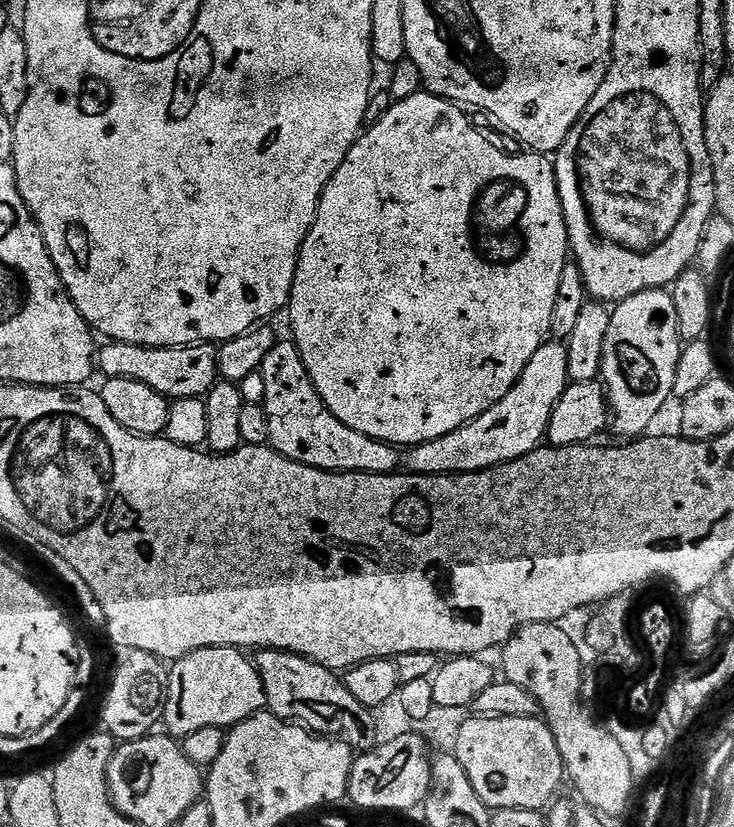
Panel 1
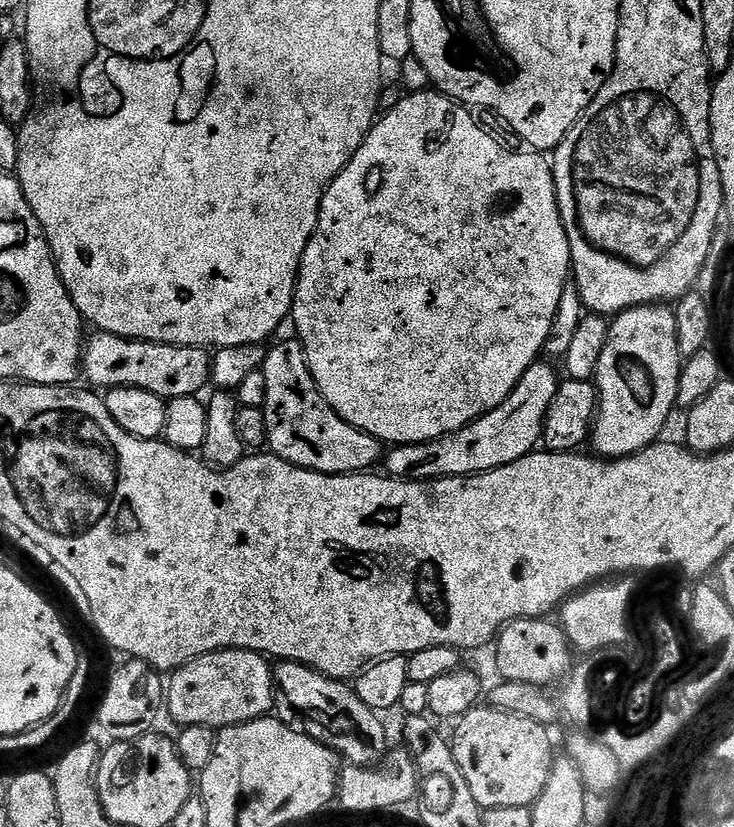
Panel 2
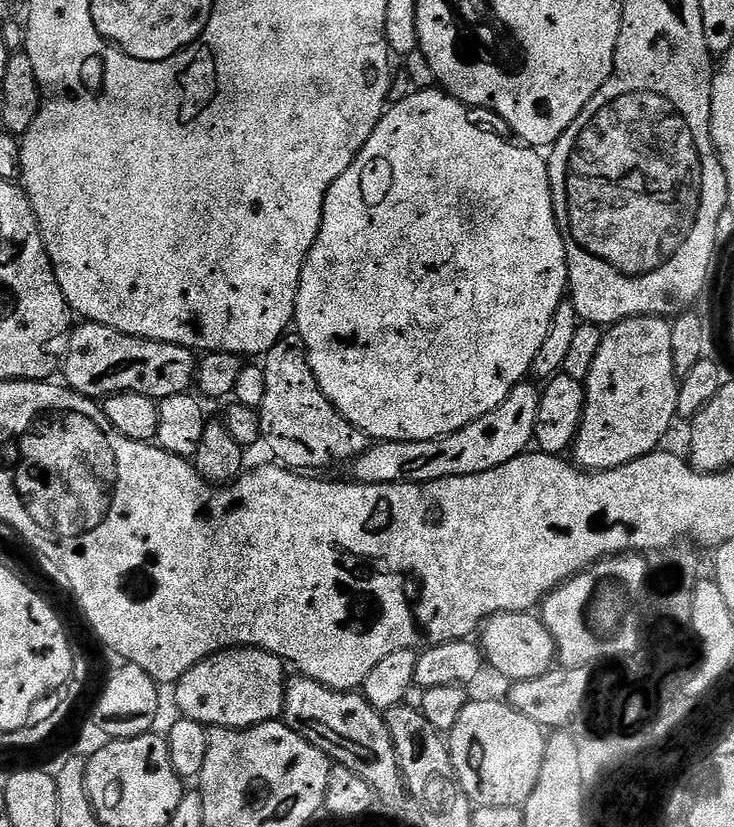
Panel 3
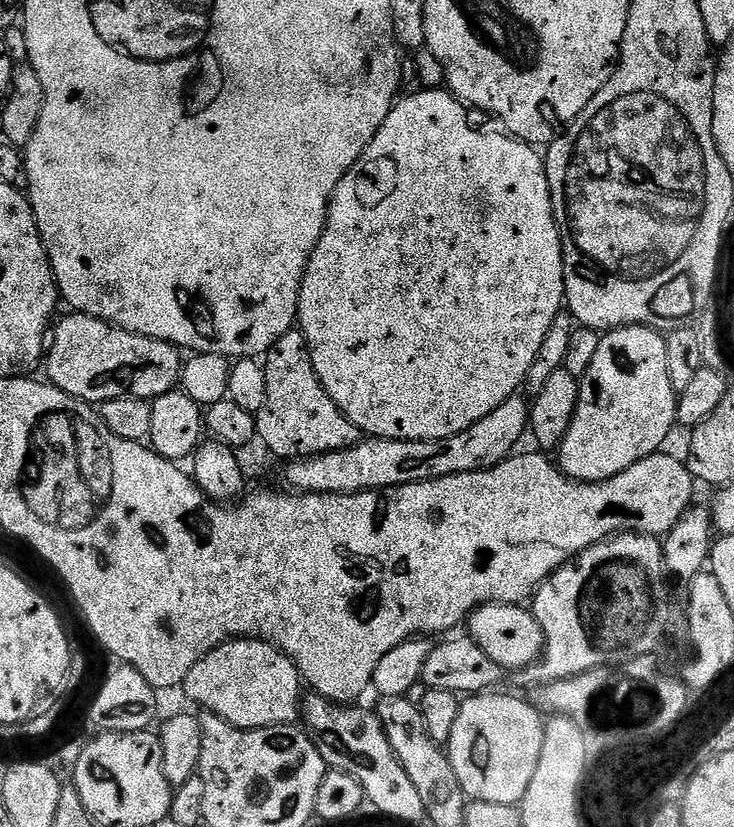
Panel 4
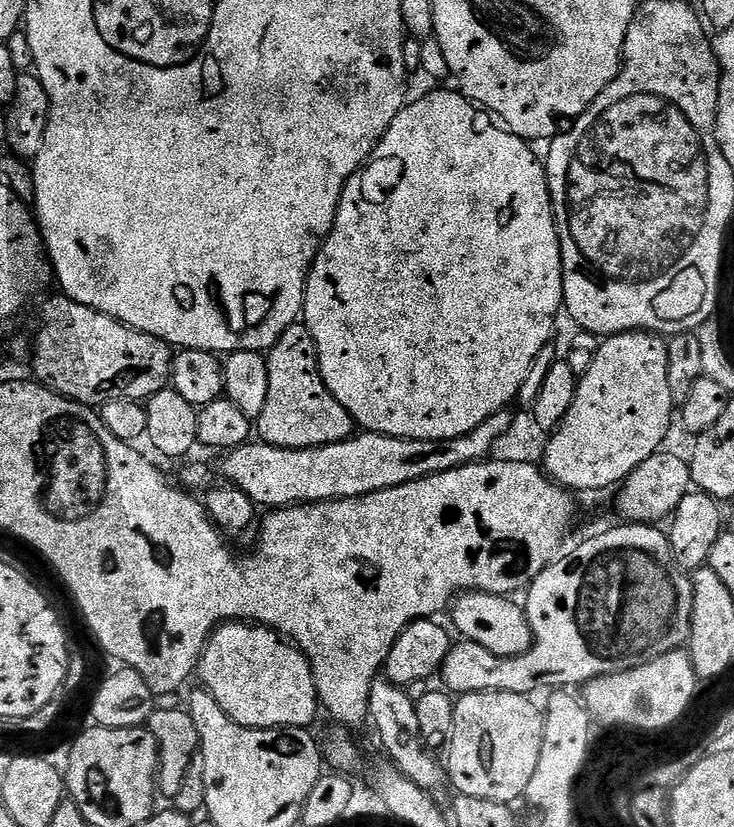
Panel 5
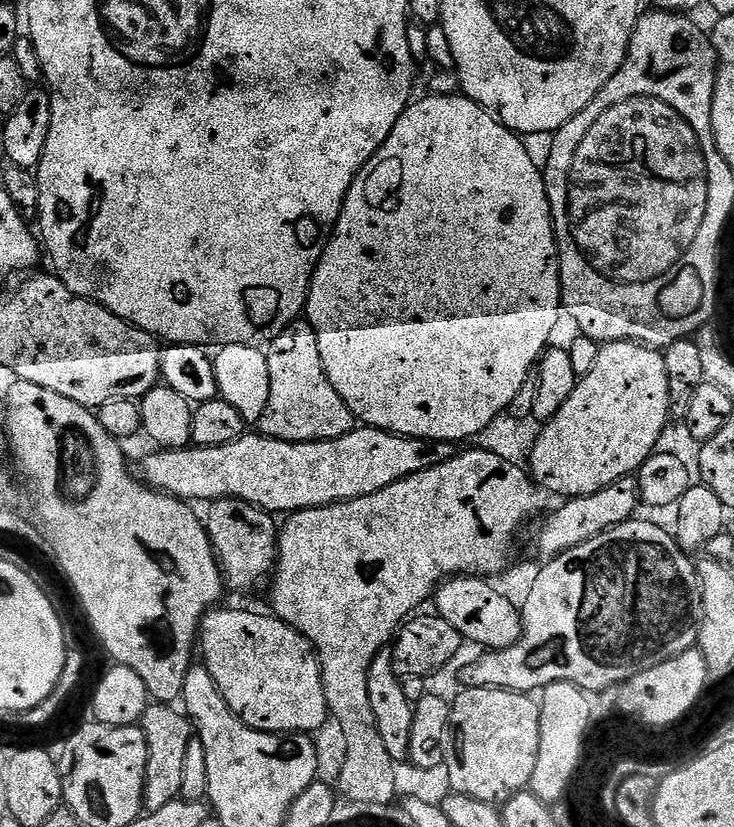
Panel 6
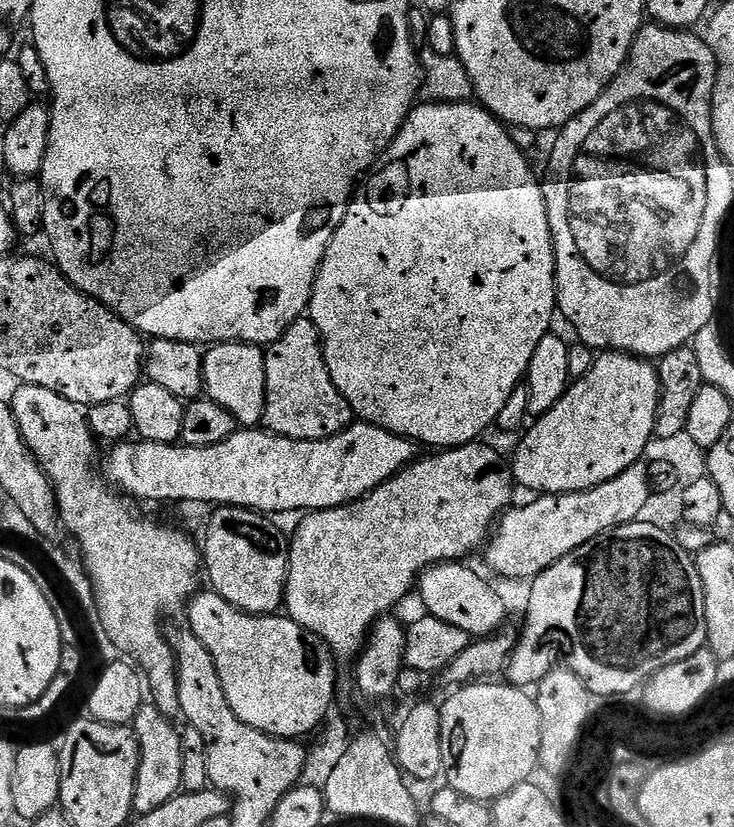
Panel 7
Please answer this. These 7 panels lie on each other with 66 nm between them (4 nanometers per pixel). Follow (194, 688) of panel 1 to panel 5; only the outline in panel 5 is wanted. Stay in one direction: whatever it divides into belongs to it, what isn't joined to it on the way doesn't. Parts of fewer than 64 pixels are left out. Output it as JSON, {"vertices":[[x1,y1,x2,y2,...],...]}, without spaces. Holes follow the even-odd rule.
{"vertices":[[225,622,213,632,208,640,208,644,204,647,204,652,200,656,200,666,198,669,199,683,214,698,214,702,218,702,218,706,222,706,222,710,226,710,226,714,238,726,243,728,308,728,316,720,316,712,318,713,318,697,316,694,316,683,314,682,314,674,310,662,304,656,304,653,296,647,295,644,284,639,280,633,275,632,273,628,264,628,255,622]]}

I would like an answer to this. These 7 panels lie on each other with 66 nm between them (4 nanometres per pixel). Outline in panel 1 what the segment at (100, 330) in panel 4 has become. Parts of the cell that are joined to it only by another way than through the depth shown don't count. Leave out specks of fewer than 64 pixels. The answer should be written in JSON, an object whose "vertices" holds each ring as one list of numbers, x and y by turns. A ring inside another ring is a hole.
{"vertices":[[108,342,99,349,98,368,105,377,130,378,146,382,150,390,167,396,169,401,203,398,218,382,220,357,215,343,189,344,187,348,147,348,137,344]]}

